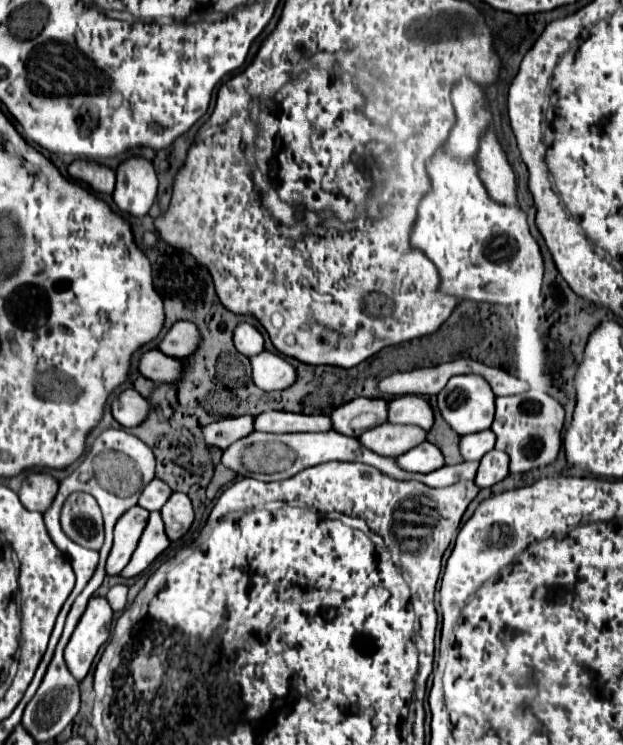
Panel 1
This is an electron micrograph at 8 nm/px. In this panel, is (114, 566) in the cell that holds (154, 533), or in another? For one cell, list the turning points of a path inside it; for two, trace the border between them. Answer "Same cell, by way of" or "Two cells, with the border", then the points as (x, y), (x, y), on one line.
Two cells, with the border (120, 574), (128, 566), (138, 546), (138, 541), (149, 519), (149, 512)

